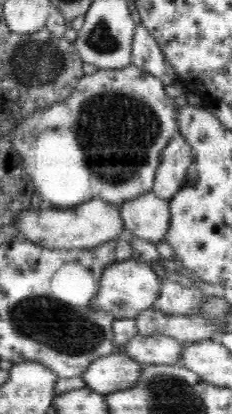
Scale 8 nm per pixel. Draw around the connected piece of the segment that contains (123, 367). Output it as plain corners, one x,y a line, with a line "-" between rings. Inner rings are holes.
118,351
91,362
81,379
86,387
99,394
127,391
139,381
142,367
141,363

